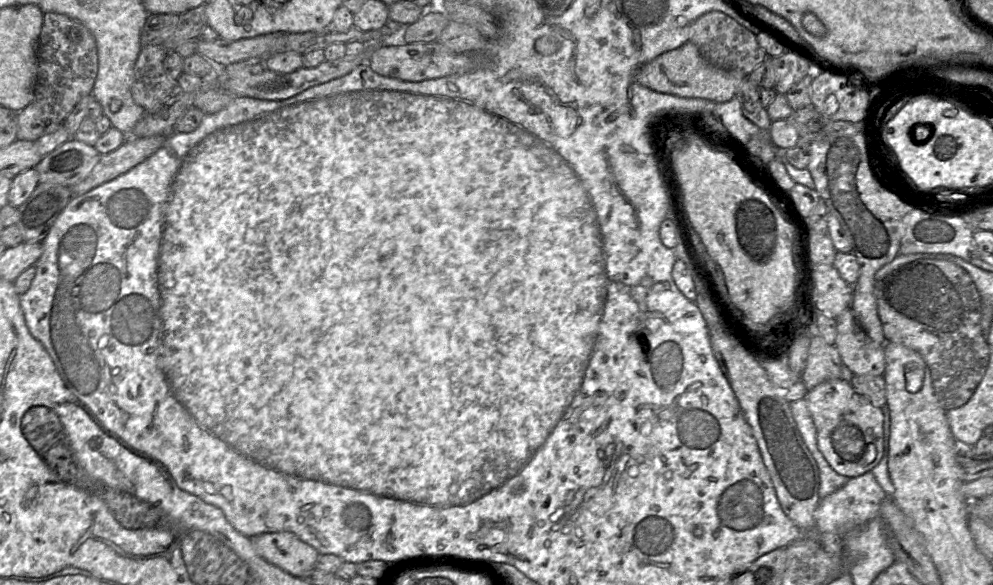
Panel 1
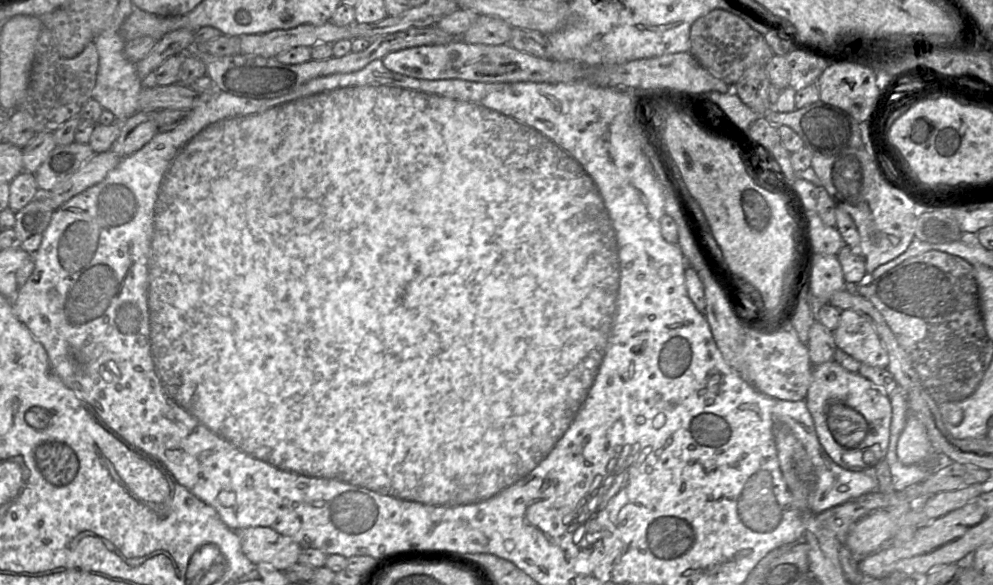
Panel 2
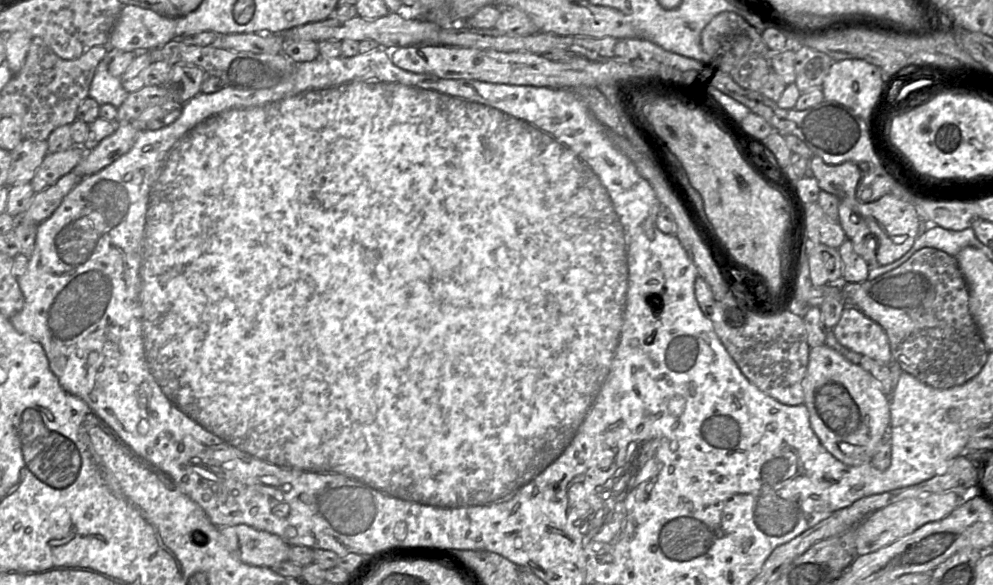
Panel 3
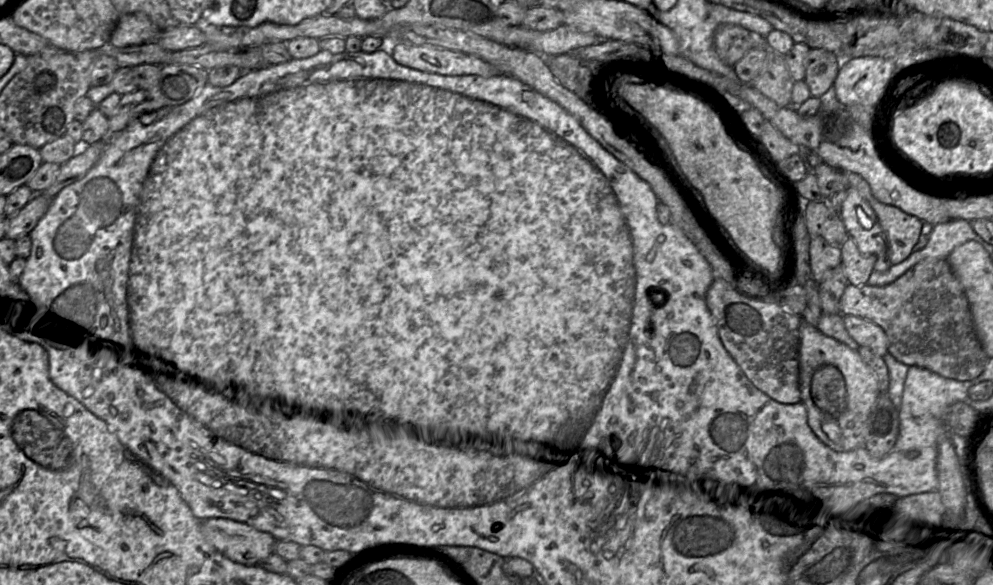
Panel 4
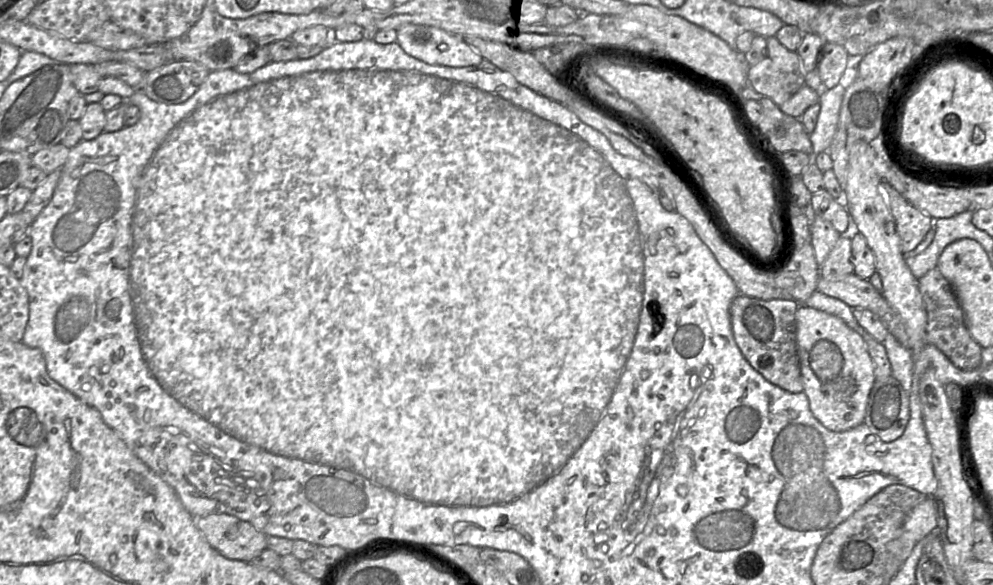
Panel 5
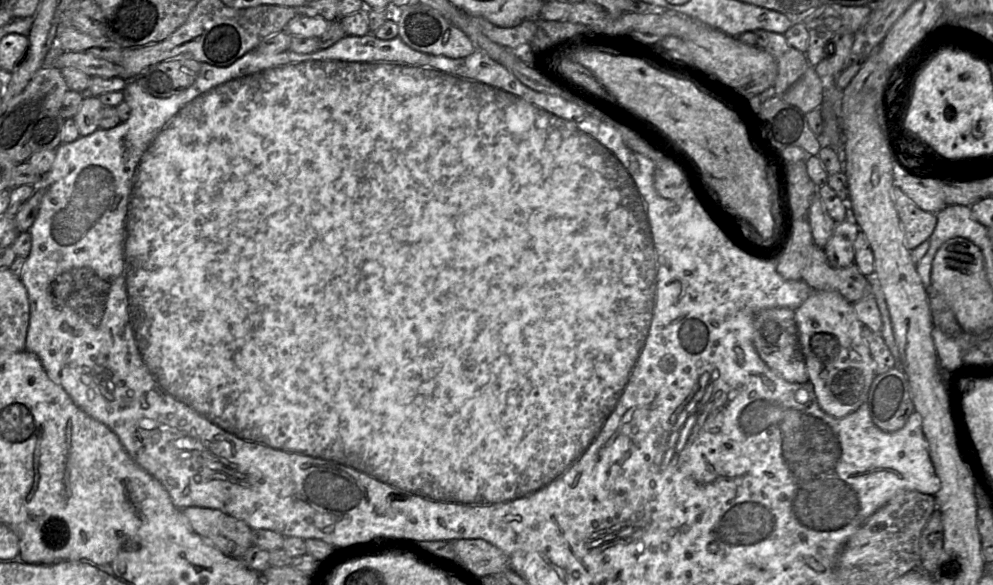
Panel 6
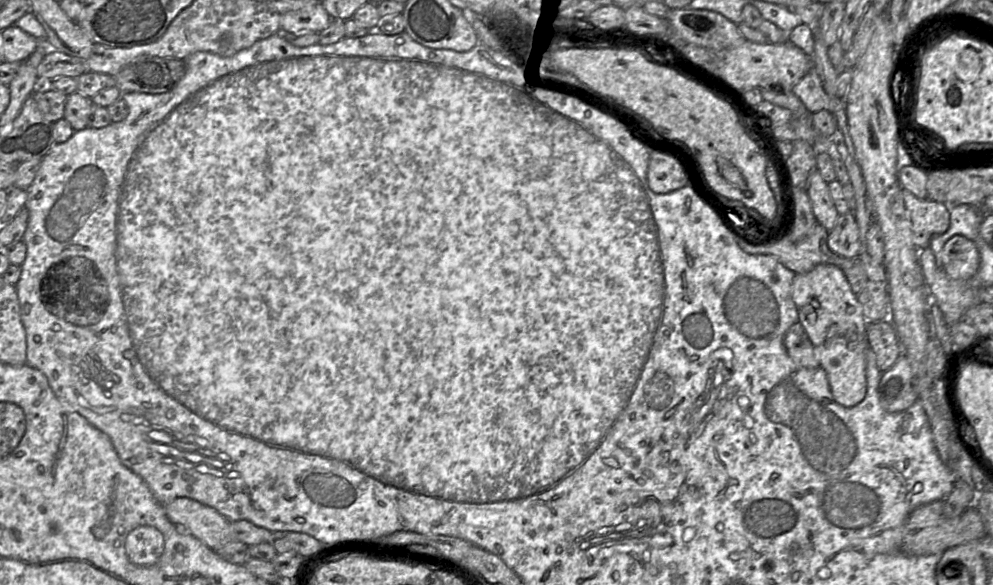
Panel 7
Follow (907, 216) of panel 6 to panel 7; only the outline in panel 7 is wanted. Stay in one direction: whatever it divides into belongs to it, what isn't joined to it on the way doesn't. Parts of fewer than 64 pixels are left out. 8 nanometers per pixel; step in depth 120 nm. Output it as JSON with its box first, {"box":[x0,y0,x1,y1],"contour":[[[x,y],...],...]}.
{"box":[901,188,950,249],"contour":[[[904,188],[901,193],[911,222],[913,244],[917,249],[924,249],[948,229],[950,206],[928,198],[919,199]]]}

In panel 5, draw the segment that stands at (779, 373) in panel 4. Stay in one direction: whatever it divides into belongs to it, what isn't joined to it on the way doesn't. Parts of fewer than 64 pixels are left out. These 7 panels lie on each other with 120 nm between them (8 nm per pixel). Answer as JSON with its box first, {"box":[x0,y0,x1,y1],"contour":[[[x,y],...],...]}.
{"box":[730,294,803,393],"contour":[[[738,294],[730,305],[730,322],[733,338],[748,363],[768,382],[790,393],[803,392],[803,383],[796,351],[796,319],[799,307],[795,300],[761,300]]]}

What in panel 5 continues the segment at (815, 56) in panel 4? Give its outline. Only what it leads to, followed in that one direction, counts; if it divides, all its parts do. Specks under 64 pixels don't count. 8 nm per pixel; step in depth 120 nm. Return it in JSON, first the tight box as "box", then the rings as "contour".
{"box":[816,42,849,90],"contour":[[[826,42],[816,69],[823,90],[829,90],[849,77],[849,55],[842,46]]]}

